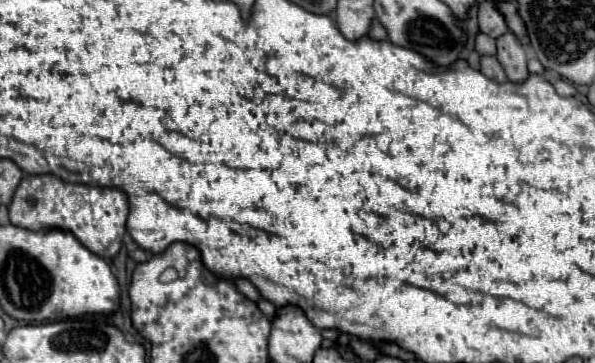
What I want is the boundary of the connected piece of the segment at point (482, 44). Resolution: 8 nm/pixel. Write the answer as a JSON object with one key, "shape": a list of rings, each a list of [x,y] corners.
{"shape":[[[478,32],[476,50],[478,50],[478,54],[496,54],[496,40]]]}

